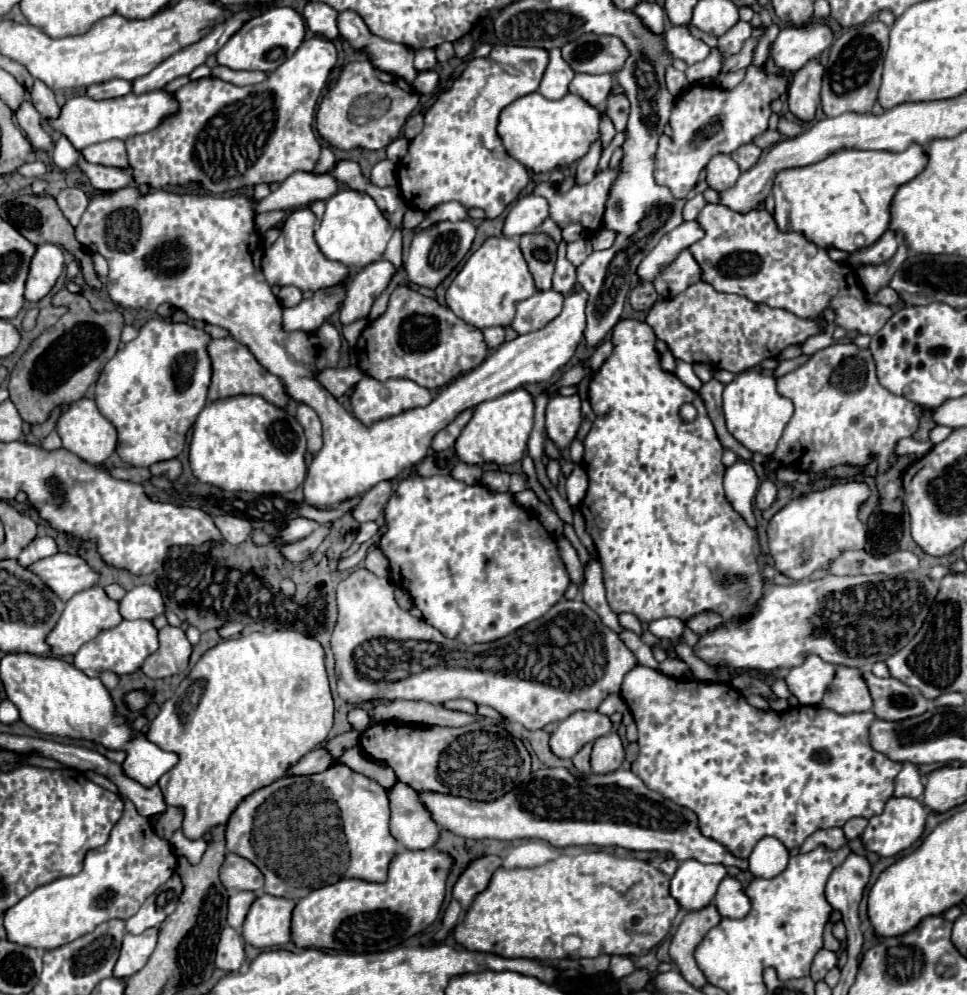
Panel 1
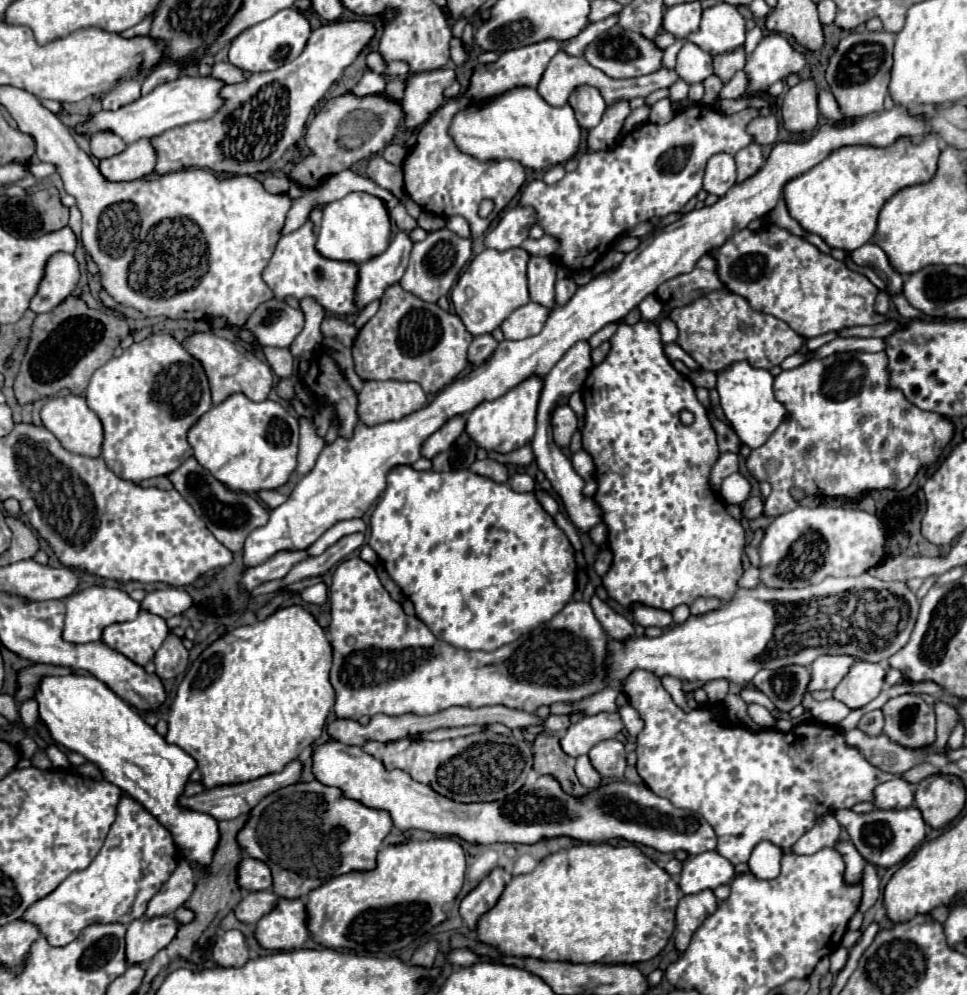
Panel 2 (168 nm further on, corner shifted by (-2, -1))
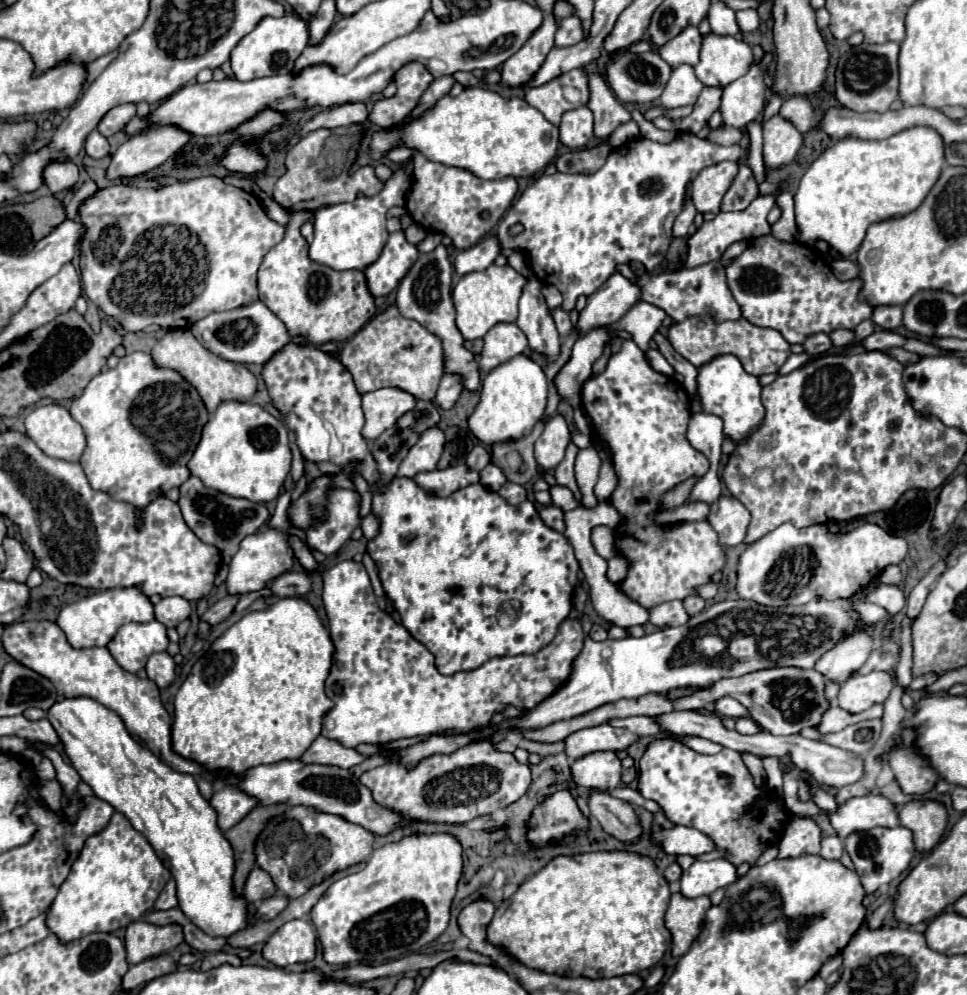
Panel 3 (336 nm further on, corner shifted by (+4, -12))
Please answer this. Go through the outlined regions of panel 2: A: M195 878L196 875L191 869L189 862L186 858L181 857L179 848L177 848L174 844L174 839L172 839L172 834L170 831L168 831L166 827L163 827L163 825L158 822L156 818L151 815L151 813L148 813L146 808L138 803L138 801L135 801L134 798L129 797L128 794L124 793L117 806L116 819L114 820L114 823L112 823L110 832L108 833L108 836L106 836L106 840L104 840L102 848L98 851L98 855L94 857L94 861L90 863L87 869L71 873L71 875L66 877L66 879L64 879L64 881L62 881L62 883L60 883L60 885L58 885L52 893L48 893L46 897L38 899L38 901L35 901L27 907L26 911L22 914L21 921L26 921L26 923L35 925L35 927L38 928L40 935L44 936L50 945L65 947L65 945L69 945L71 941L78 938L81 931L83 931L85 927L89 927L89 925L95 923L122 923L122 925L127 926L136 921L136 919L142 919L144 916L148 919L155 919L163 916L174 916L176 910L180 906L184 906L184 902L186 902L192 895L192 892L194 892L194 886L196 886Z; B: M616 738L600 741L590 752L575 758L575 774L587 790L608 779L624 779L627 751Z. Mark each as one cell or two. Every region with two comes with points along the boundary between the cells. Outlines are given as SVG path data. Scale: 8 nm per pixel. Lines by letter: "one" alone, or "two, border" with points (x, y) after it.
A: two, border (180, 855), (169, 877), (149, 899), (145, 915)
B: two, border (587, 754), (593, 768), (604, 779)

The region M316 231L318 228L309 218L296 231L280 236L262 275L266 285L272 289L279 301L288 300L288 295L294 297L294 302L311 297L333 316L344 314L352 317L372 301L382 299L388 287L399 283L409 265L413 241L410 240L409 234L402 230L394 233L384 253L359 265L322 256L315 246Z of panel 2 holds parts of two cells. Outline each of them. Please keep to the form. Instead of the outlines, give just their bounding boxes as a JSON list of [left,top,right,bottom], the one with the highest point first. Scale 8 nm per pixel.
[[262,218,359,317],[354,230,413,311]]

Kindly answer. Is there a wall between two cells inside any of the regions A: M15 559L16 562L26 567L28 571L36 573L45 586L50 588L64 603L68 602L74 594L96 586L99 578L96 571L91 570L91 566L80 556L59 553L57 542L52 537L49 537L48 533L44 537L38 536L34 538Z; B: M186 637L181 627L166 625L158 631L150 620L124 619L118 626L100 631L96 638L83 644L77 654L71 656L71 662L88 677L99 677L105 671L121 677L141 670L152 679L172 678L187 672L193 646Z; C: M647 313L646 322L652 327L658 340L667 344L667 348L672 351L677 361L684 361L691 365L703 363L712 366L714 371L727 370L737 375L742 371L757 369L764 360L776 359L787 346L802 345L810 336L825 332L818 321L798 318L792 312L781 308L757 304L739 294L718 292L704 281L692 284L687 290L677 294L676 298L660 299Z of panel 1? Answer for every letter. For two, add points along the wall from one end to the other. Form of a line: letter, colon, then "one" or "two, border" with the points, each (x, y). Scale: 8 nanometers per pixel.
A: two, border (58, 553), (42, 557), (25, 566)
B: two, border (159, 631), (157, 650), (143, 662), (141, 669)
C: one

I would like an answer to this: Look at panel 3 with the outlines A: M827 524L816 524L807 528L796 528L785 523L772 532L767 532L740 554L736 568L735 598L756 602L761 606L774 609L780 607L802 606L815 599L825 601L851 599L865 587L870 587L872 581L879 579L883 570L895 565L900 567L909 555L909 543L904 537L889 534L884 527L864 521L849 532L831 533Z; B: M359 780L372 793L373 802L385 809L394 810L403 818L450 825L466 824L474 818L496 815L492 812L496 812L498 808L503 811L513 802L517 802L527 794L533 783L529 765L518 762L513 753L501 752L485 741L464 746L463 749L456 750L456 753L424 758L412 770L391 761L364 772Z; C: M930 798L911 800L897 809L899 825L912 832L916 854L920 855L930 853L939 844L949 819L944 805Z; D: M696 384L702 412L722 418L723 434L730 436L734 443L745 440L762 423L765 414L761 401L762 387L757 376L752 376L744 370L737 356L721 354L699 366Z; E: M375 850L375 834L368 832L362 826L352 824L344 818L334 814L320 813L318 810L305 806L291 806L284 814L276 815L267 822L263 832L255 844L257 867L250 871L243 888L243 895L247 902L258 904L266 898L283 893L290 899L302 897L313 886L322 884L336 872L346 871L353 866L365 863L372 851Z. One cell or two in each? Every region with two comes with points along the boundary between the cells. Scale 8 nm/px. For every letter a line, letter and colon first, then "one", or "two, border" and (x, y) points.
A: one
B: one
C: one
D: one
E: two, border (257, 867), (261, 867), (269, 875), (278, 891)

